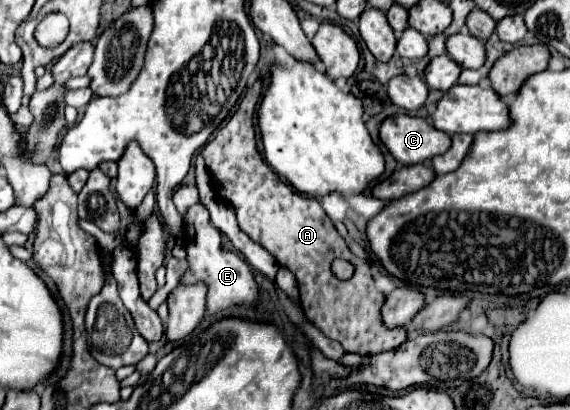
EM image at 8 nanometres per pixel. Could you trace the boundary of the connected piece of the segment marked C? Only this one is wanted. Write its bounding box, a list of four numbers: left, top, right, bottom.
[380,115,450,165]

